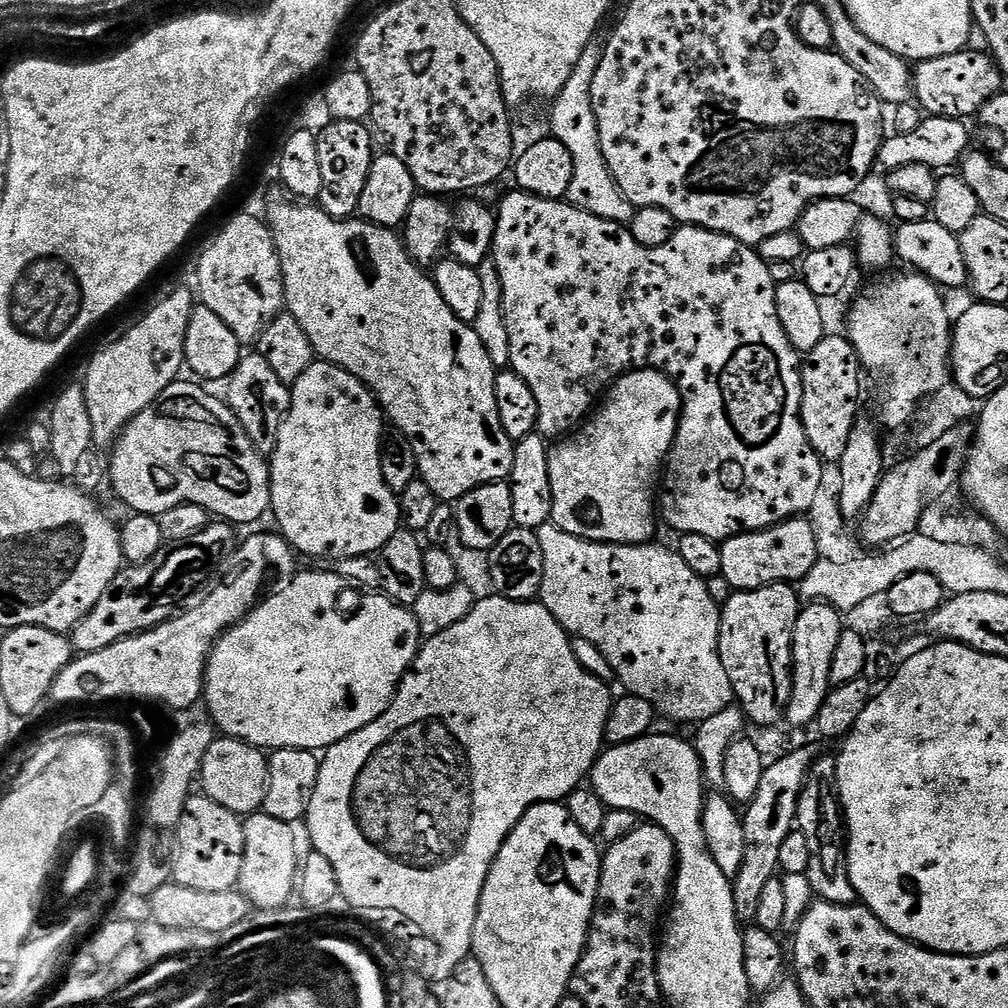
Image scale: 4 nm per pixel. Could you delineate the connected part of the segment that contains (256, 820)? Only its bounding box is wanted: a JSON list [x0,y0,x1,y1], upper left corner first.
[238,810,302,910]

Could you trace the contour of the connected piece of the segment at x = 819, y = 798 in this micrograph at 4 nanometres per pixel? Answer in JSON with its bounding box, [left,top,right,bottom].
[796,755,858,904]

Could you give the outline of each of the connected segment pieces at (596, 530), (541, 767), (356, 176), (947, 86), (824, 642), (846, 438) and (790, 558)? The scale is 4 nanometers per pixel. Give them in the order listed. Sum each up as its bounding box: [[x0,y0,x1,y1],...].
[[548,368,680,544],[306,594,614,981],[316,120,374,220],[912,50,1006,121],[787,602,846,728],[800,335,862,462],[720,518,821,592]]

